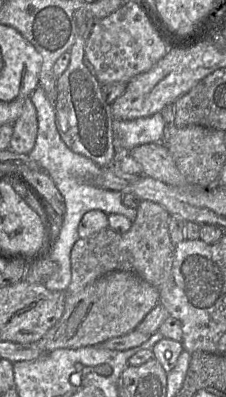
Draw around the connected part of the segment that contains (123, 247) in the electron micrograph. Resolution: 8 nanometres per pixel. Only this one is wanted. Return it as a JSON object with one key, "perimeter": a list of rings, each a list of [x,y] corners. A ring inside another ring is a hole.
{"perimeter":[[[141,201],[137,217],[126,233],[107,227],[88,238],[79,238],[71,249],[71,281],[66,295],[74,295],[98,278],[113,271],[132,272],[151,285],[160,288],[169,278],[176,245],[169,234],[170,213],[161,205]]]}

